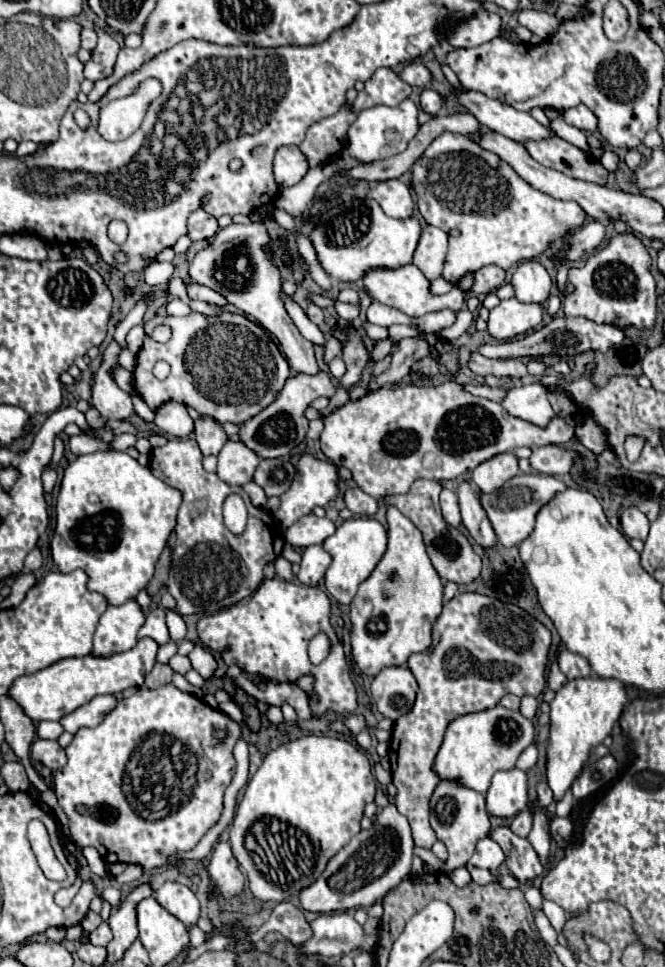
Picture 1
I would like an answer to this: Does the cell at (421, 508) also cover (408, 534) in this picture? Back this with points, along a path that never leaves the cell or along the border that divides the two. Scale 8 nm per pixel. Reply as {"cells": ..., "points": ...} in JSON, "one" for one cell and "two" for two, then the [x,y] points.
{"cells":"two","points":[[386,505],[397,507],[401,514],[409,518],[421,531],[431,564],[433,564],[433,568],[442,578],[442,581],[445,582]]}

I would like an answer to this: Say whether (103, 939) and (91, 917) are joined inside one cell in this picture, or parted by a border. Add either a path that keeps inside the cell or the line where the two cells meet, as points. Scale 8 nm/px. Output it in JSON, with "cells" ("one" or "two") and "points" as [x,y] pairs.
{"cells":"two","points":[[88,934],[96,930],[103,922]]}

